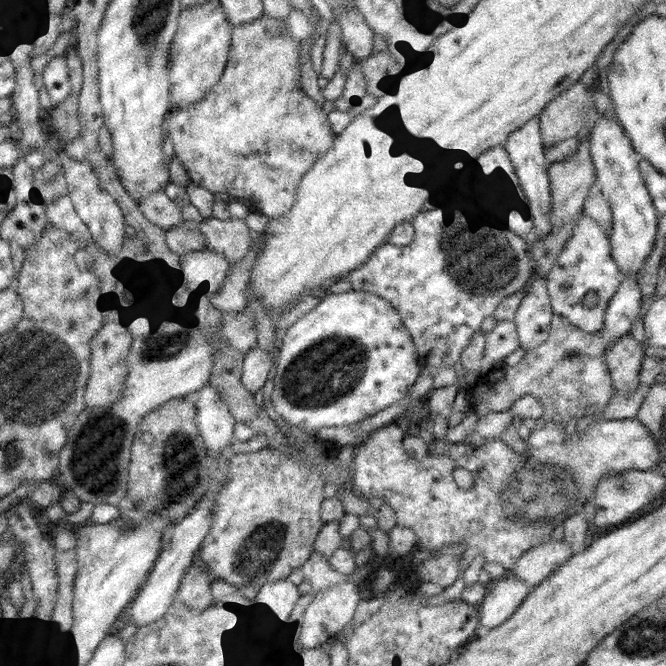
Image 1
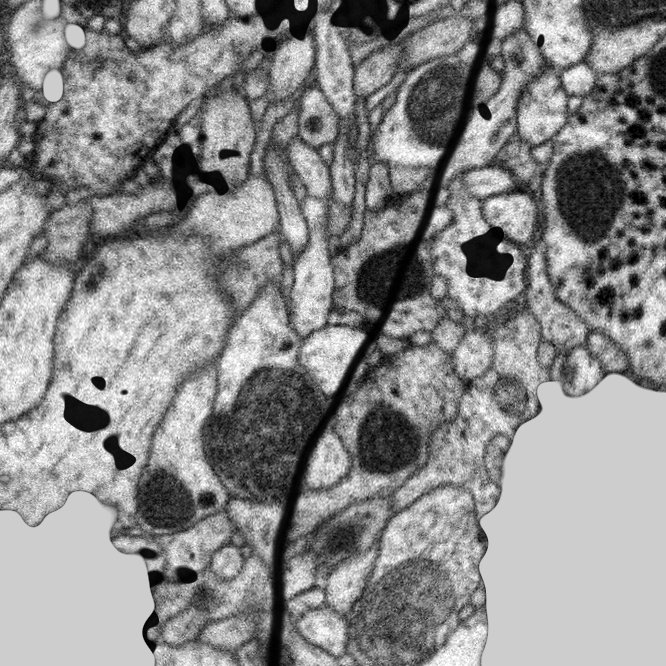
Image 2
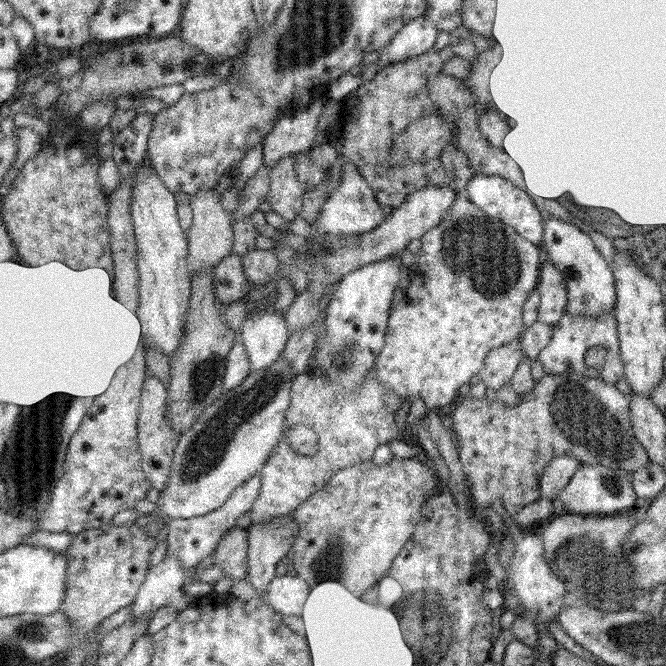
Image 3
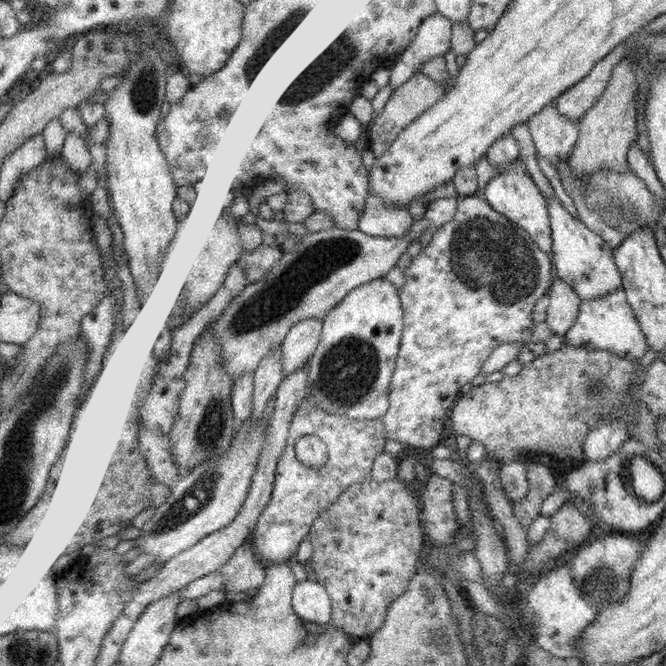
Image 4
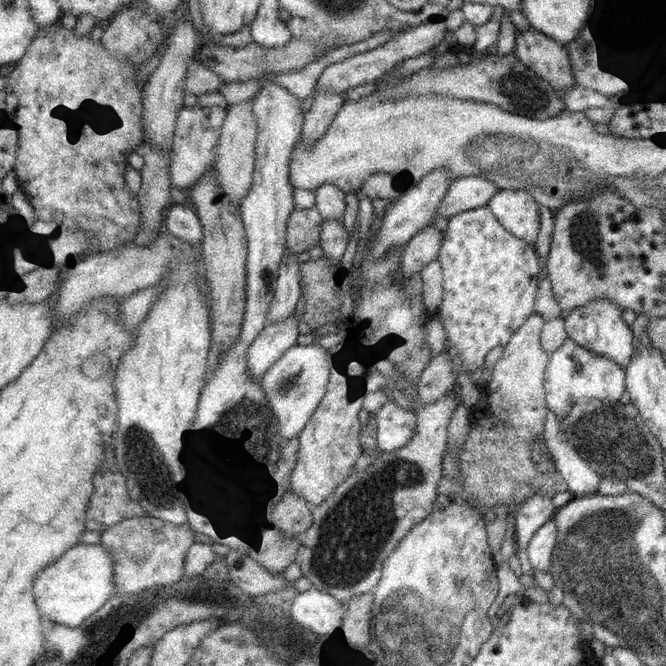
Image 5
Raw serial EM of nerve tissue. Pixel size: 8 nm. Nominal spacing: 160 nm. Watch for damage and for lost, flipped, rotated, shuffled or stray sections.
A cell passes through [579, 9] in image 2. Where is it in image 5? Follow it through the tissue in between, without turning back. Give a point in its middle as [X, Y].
[556, 8]

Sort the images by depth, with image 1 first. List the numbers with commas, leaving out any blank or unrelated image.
1, 4, 3, 5, 2

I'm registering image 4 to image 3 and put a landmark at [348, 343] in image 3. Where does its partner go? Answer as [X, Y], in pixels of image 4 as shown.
[357, 352]

